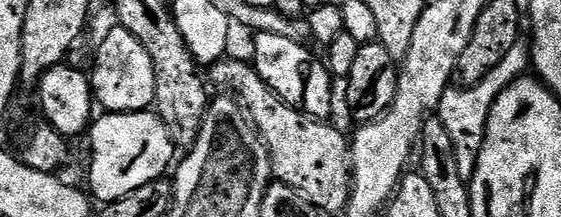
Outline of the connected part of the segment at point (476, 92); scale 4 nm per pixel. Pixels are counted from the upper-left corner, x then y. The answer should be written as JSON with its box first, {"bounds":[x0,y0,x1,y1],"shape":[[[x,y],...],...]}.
{"bounds":[435,39,531,179],"shape":[[[522,39],[515,43],[515,47],[511,47],[511,51],[507,51],[507,56],[488,75],[483,75],[479,83],[446,89],[443,99],[437,104],[435,115],[441,120],[443,127],[447,127],[447,135],[451,135],[451,143],[455,143],[455,159],[459,167],[459,175],[463,175],[466,179],[472,178],[474,171],[477,170],[479,151],[487,135],[487,119],[491,115],[491,107],[495,99],[499,99],[499,95],[511,83],[526,76],[530,69],[531,45],[528,40]]]}

